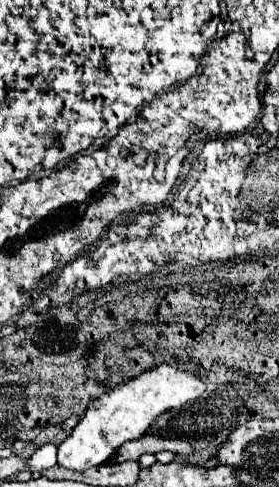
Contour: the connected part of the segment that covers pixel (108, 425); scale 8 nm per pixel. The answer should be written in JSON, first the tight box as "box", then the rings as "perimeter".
{"box":[58,364,206,470],"perimeter":[[[160,364],[136,378],[130,378],[106,394],[90,400],[88,410],[80,418],[72,434],[58,446],[58,464],[70,470],[88,470],[104,464],[124,442],[144,436],[150,424],[168,410],[196,402],[206,390],[200,376],[180,370],[178,366]]]}

